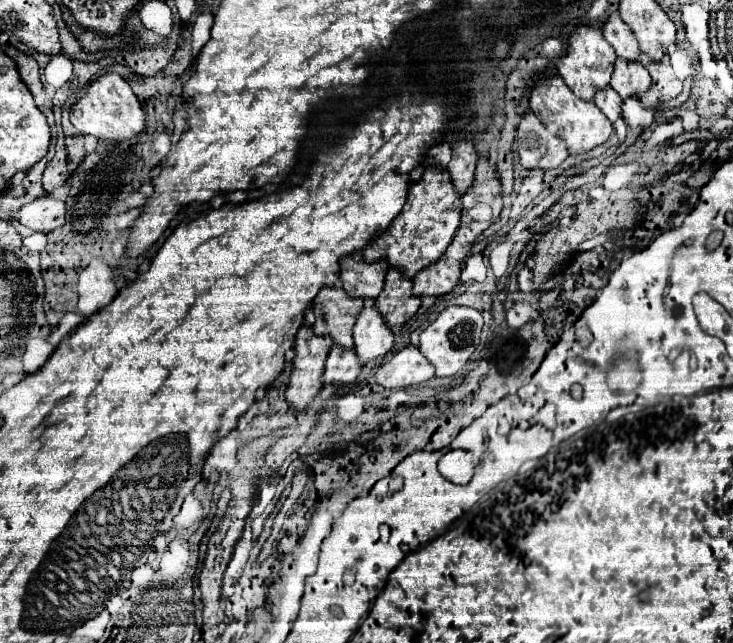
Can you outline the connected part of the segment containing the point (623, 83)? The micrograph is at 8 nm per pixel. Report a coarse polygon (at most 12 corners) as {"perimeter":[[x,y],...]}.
{"perimeter":[[617,59],[611,87],[621,99],[639,97],[651,77],[639,61]]}

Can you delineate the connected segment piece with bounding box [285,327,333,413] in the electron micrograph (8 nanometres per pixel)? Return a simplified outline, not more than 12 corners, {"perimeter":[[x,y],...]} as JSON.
{"perimeter":[[301,327],[285,393],[295,413],[319,395],[333,341]]}

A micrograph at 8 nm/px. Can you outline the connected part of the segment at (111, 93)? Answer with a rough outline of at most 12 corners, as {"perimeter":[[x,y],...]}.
{"perimeter":[[119,73],[73,103],[71,123],[101,141],[145,131],[147,115]]}

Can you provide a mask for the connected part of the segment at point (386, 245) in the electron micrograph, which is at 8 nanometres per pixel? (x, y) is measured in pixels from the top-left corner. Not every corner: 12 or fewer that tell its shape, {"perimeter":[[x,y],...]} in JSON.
{"perimeter":[[427,167],[363,249],[413,279],[455,237],[461,197]]}

